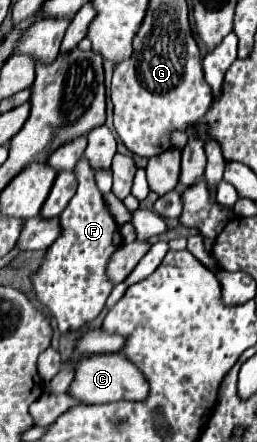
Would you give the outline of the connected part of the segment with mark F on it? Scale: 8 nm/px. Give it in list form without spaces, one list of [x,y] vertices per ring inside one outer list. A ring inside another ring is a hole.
[[[80,158],[74,168],[78,188],[66,210],[58,216],[60,236],[46,250],[42,266],[30,276],[34,292],[40,304],[44,304],[58,322],[60,334],[80,330],[88,326],[104,308],[104,302],[112,290],[106,278],[106,262],[110,254],[122,244],[118,224],[108,212],[108,206],[94,184],[94,172],[86,158]]]

